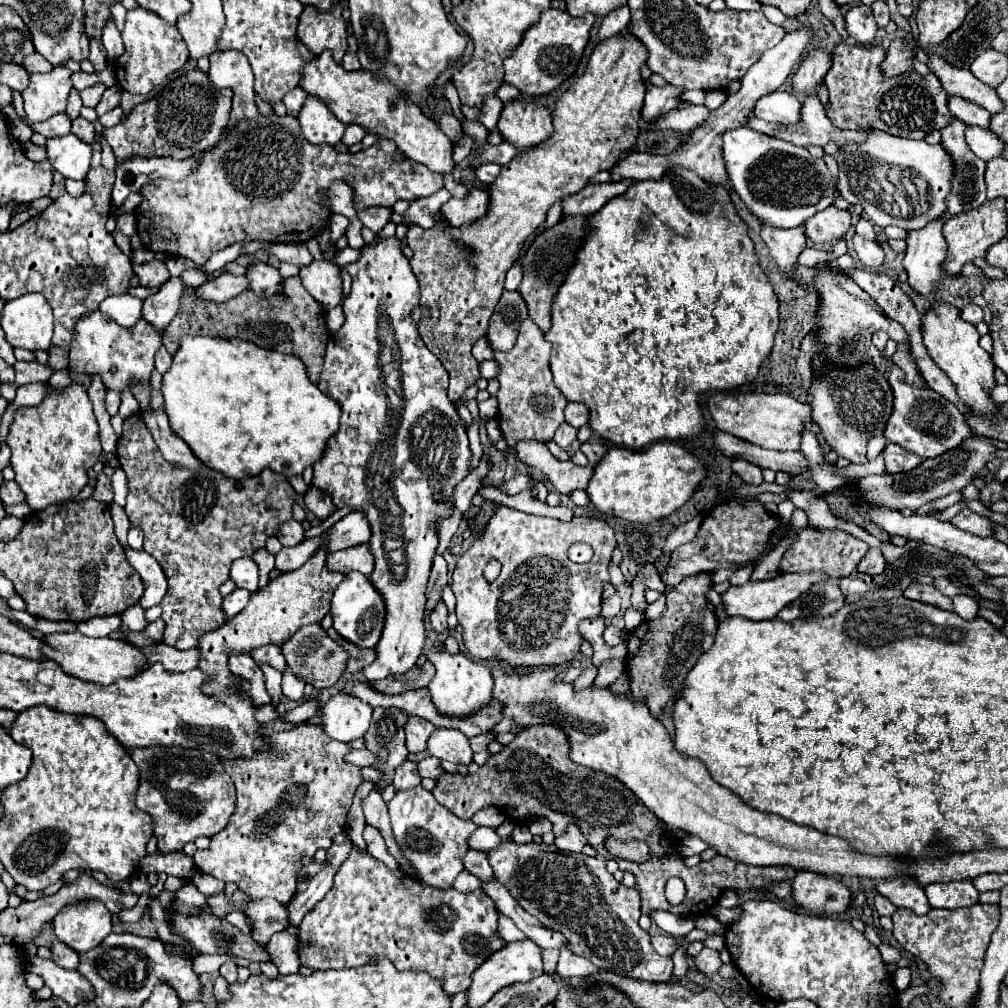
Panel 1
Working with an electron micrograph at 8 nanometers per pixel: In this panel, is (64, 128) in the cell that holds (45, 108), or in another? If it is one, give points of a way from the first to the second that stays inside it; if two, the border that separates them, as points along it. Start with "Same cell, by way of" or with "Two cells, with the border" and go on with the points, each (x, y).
Two cells, with the border (29, 123), (46, 122), (49, 118), (55, 116), (55, 114), (64, 113)

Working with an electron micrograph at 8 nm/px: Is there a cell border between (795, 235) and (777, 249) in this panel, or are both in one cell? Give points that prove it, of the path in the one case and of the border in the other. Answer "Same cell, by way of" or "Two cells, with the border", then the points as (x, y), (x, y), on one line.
Same cell, by way of (785, 240)

